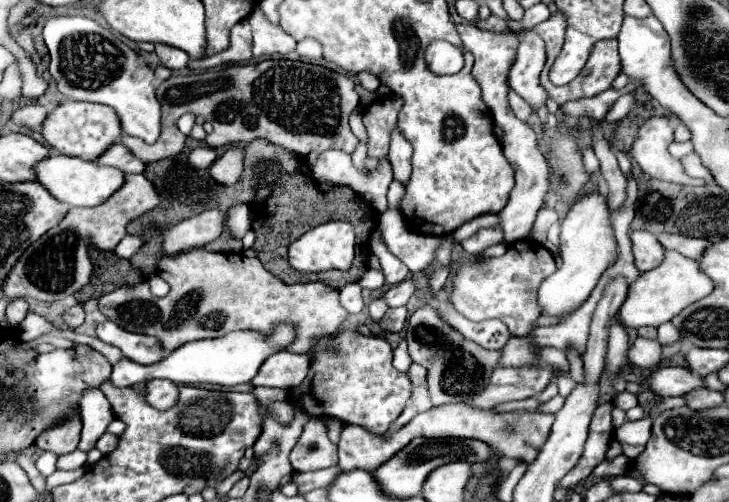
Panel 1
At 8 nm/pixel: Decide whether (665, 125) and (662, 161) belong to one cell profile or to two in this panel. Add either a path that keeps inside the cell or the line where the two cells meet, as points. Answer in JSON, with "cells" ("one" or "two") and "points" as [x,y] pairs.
{"cells":"one","points":[[658,143]]}

